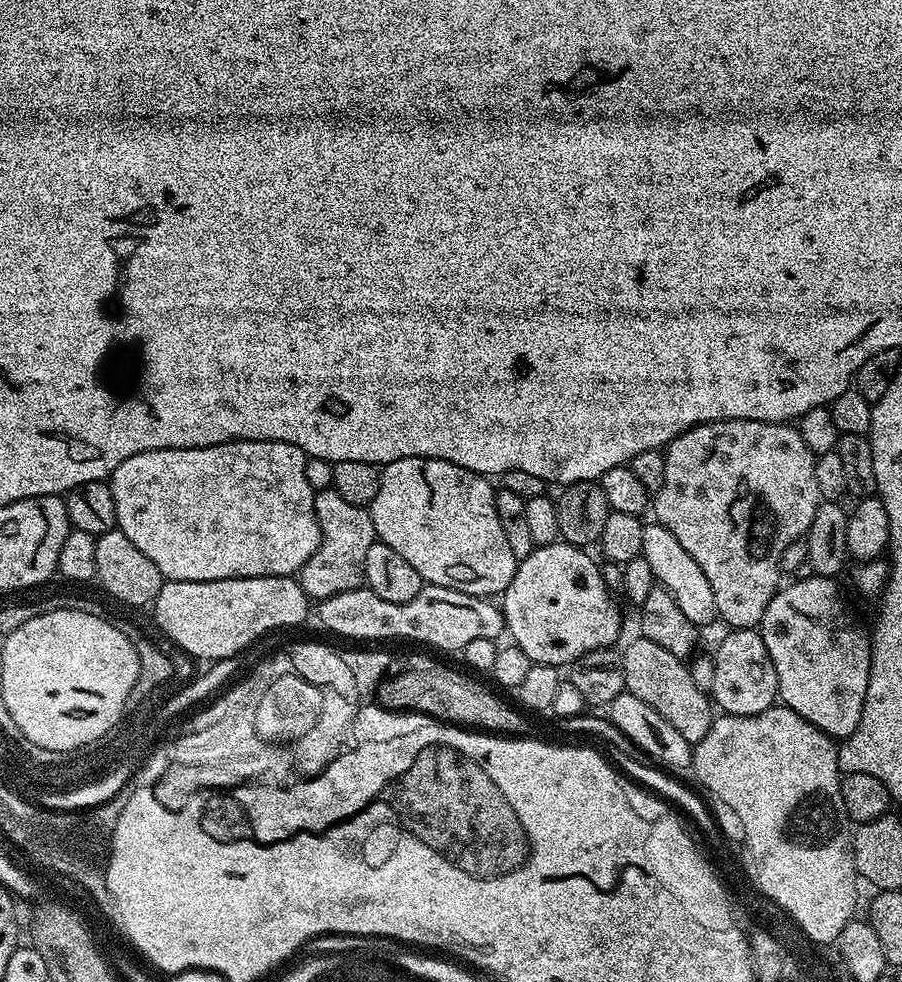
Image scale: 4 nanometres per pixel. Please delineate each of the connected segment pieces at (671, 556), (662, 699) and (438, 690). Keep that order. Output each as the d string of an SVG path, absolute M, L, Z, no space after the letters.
M655 522L644 524L640 555L646 558L646 562L650 562L650 570L654 570L657 585L670 590L674 602L678 602L682 614L686 614L686 618L690 618L690 622L694 622L698 626L705 626L704 624L717 619L714 589L710 587L706 574L702 574L698 562L694 562L694 558L690 558L690 554L686 554L686 549L680 545L678 538L674 538L674 534L670 534L670 530L666 530L666 526Z
M642 635L635 639L622 648L622 671L626 674L624 691L634 694L634 698L642 698L646 706L654 706L654 710L658 710L658 714L662 714L662 718L666 718L666 722L670 722L688 744L694 746L702 742L714 719L714 704L710 696L698 690L685 661Z
M420 652L420 664L412 664L404 676L396 676L396 668L392 668L392 676L384 680L384 688L374 688L374 700L382 708L397 713L419 713L440 722L490 734L525 735L528 728L525 718L492 694L477 677L467 675Z

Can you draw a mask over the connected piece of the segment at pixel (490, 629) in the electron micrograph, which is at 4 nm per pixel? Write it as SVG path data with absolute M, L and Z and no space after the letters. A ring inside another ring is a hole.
M425 583L415 598L410 598L410 602L386 602L386 598L378 598L378 594L361 586L319 601L318 608L321 626L329 628L336 636L349 636L352 640L396 640L401 636L404 640L417 640L420 644L429 644L430 647L441 648L444 652L459 653L466 642L474 642L474 638L496 640L500 635L505 635L504 613L497 605L495 608L492 604L495 603L483 596L462 594L453 588Z

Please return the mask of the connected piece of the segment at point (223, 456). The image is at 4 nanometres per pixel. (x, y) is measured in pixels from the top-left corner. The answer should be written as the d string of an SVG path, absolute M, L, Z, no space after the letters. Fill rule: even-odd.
M232 440L229 444L215 444L205 448L163 448L146 450L126 458L118 470L110 477L114 494L116 527L158 570L170 580L239 580L245 576L292 576L299 573L320 545L320 527L314 514L314 498L310 482L306 482L306 457L304 451L296 444L287 444L281 440Z

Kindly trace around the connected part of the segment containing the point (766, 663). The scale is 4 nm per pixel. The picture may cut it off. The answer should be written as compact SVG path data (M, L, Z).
M738 628L727 633L714 651L714 686L711 699L721 713L729 716L753 716L773 707L778 700L778 678L770 650L756 628Z

